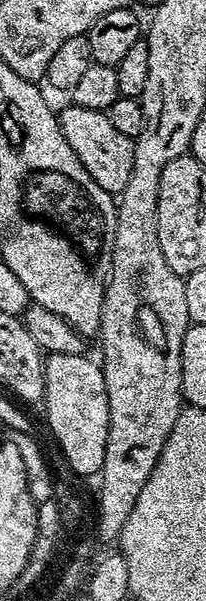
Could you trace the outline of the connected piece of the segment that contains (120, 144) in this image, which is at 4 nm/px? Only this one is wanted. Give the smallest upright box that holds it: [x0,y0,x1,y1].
[59,103,134,194]

